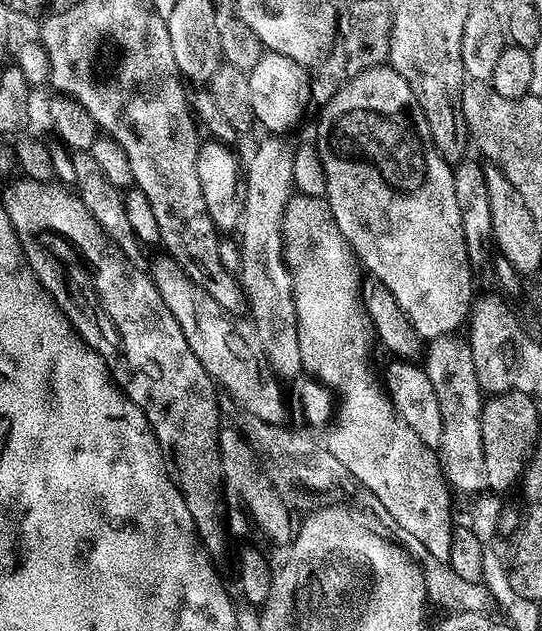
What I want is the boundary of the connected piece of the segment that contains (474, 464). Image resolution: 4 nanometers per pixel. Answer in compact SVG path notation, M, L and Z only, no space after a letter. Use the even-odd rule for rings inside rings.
M452 332L428 339L423 350L423 369L431 380L435 400L439 400L439 416L443 416L443 436L439 447L441 472L454 491L469 492L482 489L485 483L481 436L483 391L475 376L475 360L471 360L469 343L459 335Z

